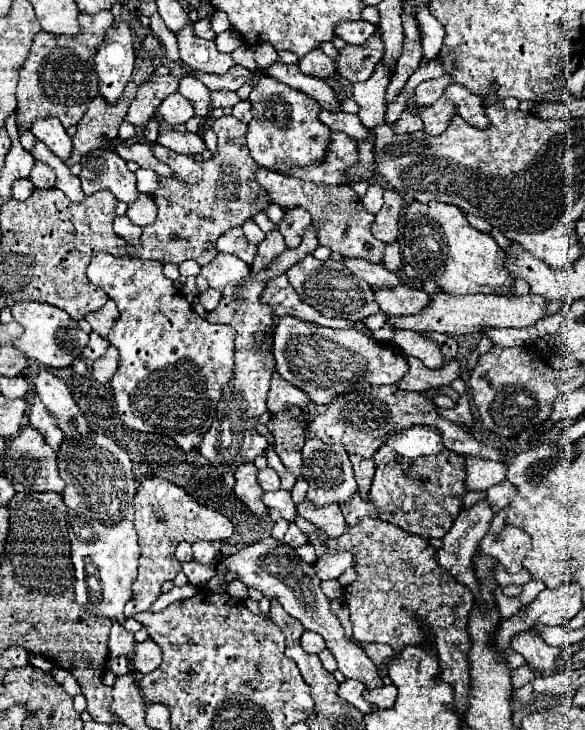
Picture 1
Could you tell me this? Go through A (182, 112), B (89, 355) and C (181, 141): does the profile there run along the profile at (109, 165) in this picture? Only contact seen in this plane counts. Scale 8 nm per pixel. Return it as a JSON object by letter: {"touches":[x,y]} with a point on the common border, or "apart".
{"A":"apart","B":"apart","C":"apart"}

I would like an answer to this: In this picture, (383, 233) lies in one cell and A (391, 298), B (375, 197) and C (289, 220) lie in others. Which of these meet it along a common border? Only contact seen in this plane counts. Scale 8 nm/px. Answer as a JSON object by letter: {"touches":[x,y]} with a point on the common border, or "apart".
{"A":"apart","B":{"touches":[382,202]},"C":"apart"}

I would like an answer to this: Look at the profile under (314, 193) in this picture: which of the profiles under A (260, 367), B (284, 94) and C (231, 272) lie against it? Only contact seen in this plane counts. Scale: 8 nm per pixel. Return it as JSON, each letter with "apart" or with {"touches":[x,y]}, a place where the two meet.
{"A":{"touches":[317,232]},"B":{"touches":[271,169]},"C":"apart"}

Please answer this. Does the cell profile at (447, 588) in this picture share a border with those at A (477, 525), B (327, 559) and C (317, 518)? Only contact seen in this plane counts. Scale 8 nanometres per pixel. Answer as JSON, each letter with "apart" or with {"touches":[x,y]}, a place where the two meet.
{"A":{"touches":[454,576]},"B":{"touches":[343,551]},"C":{"touches":[334,536]}}

